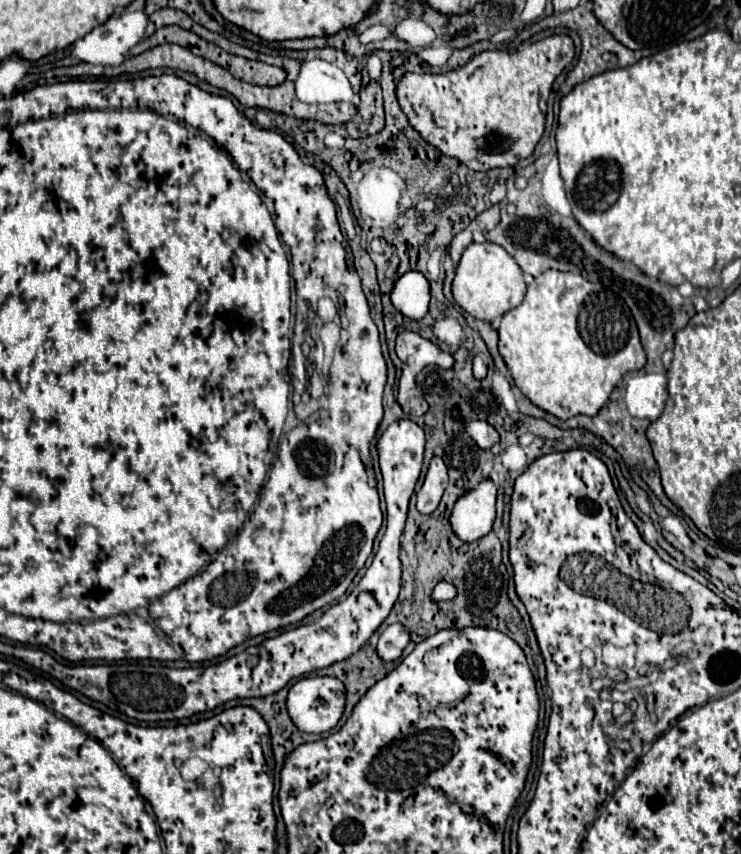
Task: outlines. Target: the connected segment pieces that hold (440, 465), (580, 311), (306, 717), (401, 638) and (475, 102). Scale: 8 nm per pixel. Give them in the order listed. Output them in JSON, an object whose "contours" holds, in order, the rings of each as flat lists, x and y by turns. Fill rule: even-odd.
{"contours":[[[434,457,430,463,430,469,426,473,424,485,418,491,418,511,424,511,424,513,436,511,436,507,442,499,446,481,448,481,448,473,446,473,444,461,440,457]],[[546,269,544,275,536,277,534,283,528,285,524,301,522,301,518,307,514,307,514,309,510,309,510,311,504,313,502,323,500,323,500,327,498,327,498,335,500,335,500,339,498,339,498,351,500,351,500,355,502,355,504,361,506,361,506,367,508,367,510,375,512,375,512,379,514,379,514,385,516,385,536,407,540,407,540,409,544,409,544,411,556,415,558,419,570,419,572,415,596,415,596,413,604,407,604,403,610,399,612,389,614,389,616,383,624,377,624,373,634,371,634,369,642,369,642,367,646,365,646,355,644,355,644,349,642,349,642,345,640,345,638,329,636,329,636,323,634,323,634,319,632,319,632,313,630,313,628,305,622,301,622,297,618,297,616,293,604,289,600,283,590,283,588,279,584,279,578,271,572,273,572,271]],[[304,677,296,681,288,691,288,713,292,723,306,733,324,733,336,727,344,711,344,683,336,677]],[[402,623,388,625,378,639,378,655,384,661,394,661,402,655,402,649,410,643,410,631]],[[552,35,548,39,529,44,526,49,510,52,508,50,488,50,472,57,464,67,448,73,406,73,396,89,402,111,406,113,412,127,438,151,448,157,456,157,460,163,474,171,488,171,494,167,510,167,520,159,532,155,536,143,544,133,546,123,546,101,554,79,570,65,574,59,574,43,568,35],[496,135,508,143,498,151,490,147,488,139,496,141]]]}

